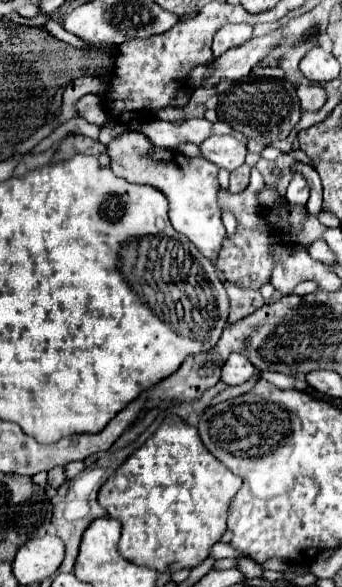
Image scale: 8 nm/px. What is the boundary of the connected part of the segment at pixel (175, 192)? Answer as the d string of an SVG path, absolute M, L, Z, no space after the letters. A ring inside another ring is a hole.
M125 131L107 145L111 157L111 171L131 183L147 183L163 191L169 201L169 219L177 233L189 237L189 241L211 261L215 261L217 251L225 239L225 227L221 221L221 211L217 203L219 181L215 163L201 159L185 159L179 151L159 151L143 133Z

